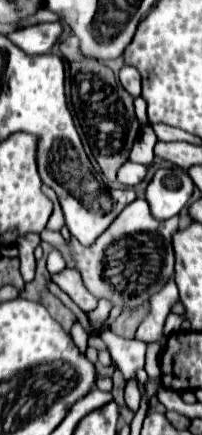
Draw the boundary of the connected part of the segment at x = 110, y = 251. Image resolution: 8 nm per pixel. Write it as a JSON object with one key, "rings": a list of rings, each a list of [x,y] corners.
{"rings":[[[136,198],[90,246],[82,246],[74,236],[70,236],[70,240],[64,240],[60,232],[52,230],[44,230],[40,236],[64,256],[66,268],[76,268],[80,272],[86,290],[94,298],[106,298],[112,302],[112,306],[120,306],[122,310],[134,310],[172,278],[172,234],[176,230],[178,216],[168,220],[156,220],[148,210],[148,202],[144,198]]]}

